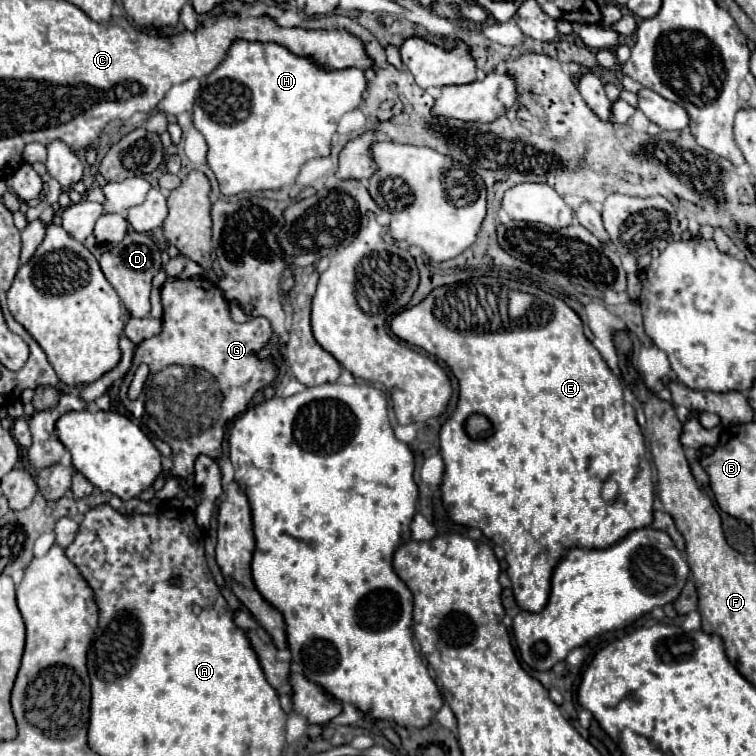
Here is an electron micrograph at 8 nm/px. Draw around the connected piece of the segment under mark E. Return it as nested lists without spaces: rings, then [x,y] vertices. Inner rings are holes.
[[[471,278],[469,282],[465,282],[465,284],[451,284],[451,286],[441,286],[441,288],[435,288],[435,292],[431,292],[421,304],[417,304],[417,306],[413,306],[413,308],[407,308],[407,310],[403,310],[401,314],[397,314],[393,320],[391,320],[391,330],[393,330],[393,334],[395,336],[399,336],[401,340],[405,340],[405,342],[409,342],[409,344],[413,344],[413,346],[419,346],[419,348],[423,348],[425,352],[429,352],[429,354],[433,354],[433,356],[437,356],[437,358],[441,358],[445,364],[449,364],[449,368],[453,370],[453,374],[459,378],[459,402],[457,402],[457,408],[455,408],[455,412],[453,412],[453,416],[443,424],[443,428],[441,428],[441,432],[439,432],[439,440],[441,440],[441,456],[443,456],[443,462],[445,462],[445,478],[443,478],[443,484],[441,484],[441,498],[443,498],[443,506],[445,506],[445,510],[447,510],[447,514],[451,516],[451,520],[455,520],[457,524],[463,524],[467,528],[479,528],[482,532],[483,536],[486,537],[489,541],[493,544],[499,544],[503,550],[505,550],[505,560],[507,560],[507,564],[509,564],[509,570],[507,570],[507,576],[509,576],[509,580],[513,582],[513,594],[515,594],[515,600],[521,604],[521,608],[525,608],[525,610],[529,610],[529,612],[541,612],[543,608],[545,608],[545,604],[547,604],[547,600],[549,600],[549,590],[551,590],[551,574],[553,574],[553,570],[555,570],[555,566],[559,564],[559,558],[561,558],[561,554],[563,554],[563,550],[565,548],[607,548],[607,546],[611,546],[611,544],[615,544],[615,540],[621,540],[623,536],[627,536],[627,532],[631,532],[631,530],[635,530],[635,528],[645,528],[645,526],[649,526],[651,522],[653,522],[653,480],[651,480],[651,464],[649,464],[649,460],[647,460],[647,452],[645,452],[645,442],[643,442],[643,434],[641,434],[641,428],[639,428],[639,424],[637,424],[637,420],[635,420],[635,408],[629,404],[629,402],[625,402],[625,398],[623,398],[623,388],[621,388],[621,382],[619,382],[619,378],[609,370],[609,366],[605,364],[605,360],[601,358],[601,354],[599,354],[599,350],[585,338],[585,334],[583,334],[583,322],[581,322],[581,318],[563,302],[563,300],[559,300],[559,298],[555,298],[555,296],[551,296],[551,294],[547,294],[547,292],[543,292],[543,290],[539,290],[539,288],[533,288],[533,286],[523,286],[523,284],[519,284],[521,288],[523,288],[523,292],[529,292],[531,296],[533,296],[533,304],[531,304],[531,312],[523,318],[523,320],[519,320],[519,324],[515,326],[515,328],[503,328],[503,320],[501,320],[501,314],[499,314],[499,308],[497,308],[497,302],[499,302],[499,296],[497,296],[497,290],[495,290],[495,280],[491,280],[491,278]],[[471,282],[473,282],[473,290],[477,290],[479,292],[479,300],[481,300],[481,306],[475,306],[475,300],[471,302],[471,298],[469,298],[469,286],[471,286]],[[485,310],[487,310],[487,316],[495,316],[495,320],[493,320],[493,324],[497,324],[497,326],[491,326],[491,318],[487,318],[485,316]],[[477,332],[477,334],[475,334]],[[627,478],[631,478],[628,480]],[[626,480],[627,482],[631,482],[633,484],[633,488],[635,488],[635,492],[637,492],[637,496],[639,496],[639,500],[637,502],[627,502],[625,498],[616,498],[619,491],[618,483],[621,481]]]

